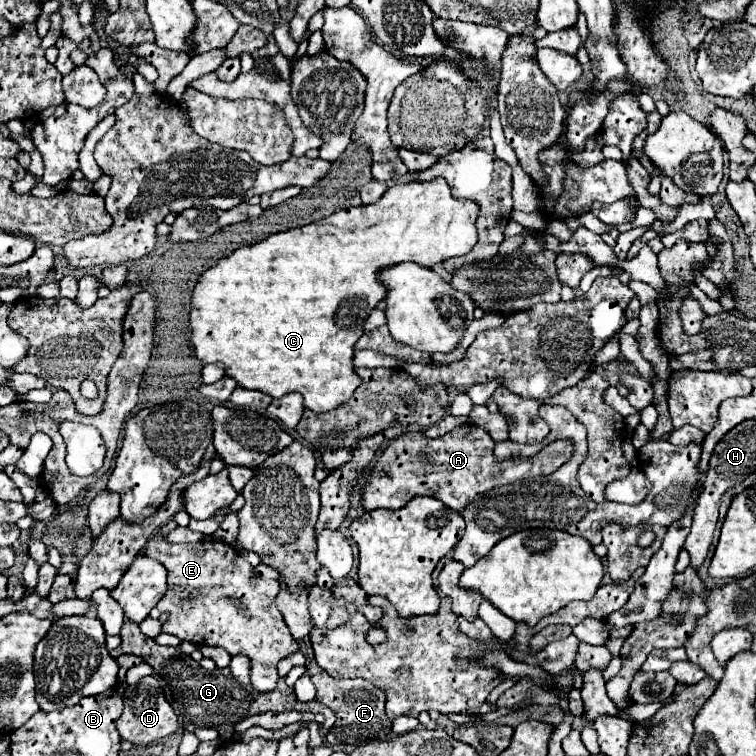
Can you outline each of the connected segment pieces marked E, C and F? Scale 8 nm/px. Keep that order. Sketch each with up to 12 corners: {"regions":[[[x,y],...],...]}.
{"regions":[[[145,545],[167,569],[151,617],[181,641],[251,663],[273,691],[299,649],[275,597],[233,545]],[[447,181],[235,249],[191,295],[203,365],[323,413],[361,383],[375,273],[469,253]],[[313,675],[337,717],[325,737],[361,745],[389,737],[385,695],[365,679]]]}

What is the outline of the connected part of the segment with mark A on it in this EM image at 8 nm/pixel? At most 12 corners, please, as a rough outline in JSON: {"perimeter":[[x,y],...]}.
{"perimeter":[[473,423],[437,439],[405,433],[379,453],[363,509],[415,495],[463,509],[485,491],[549,475],[573,453],[553,441],[497,461]]}

